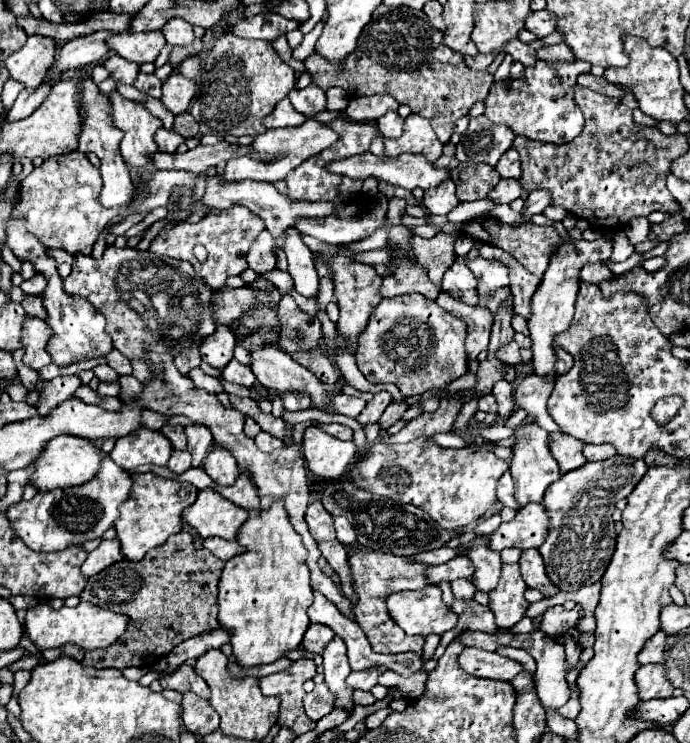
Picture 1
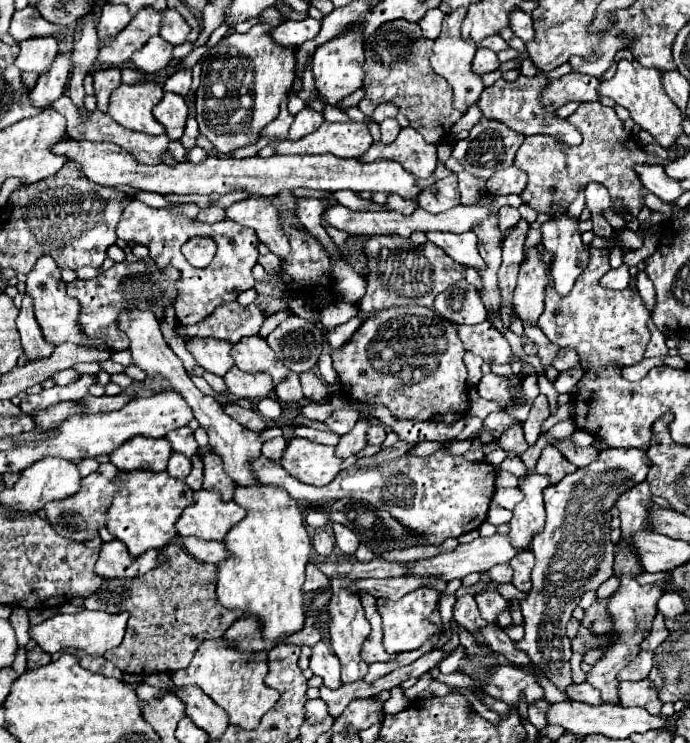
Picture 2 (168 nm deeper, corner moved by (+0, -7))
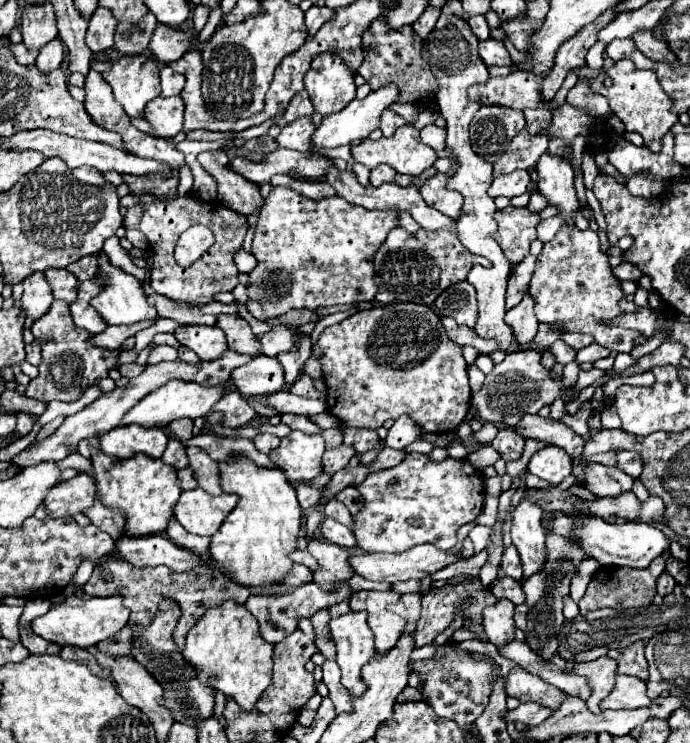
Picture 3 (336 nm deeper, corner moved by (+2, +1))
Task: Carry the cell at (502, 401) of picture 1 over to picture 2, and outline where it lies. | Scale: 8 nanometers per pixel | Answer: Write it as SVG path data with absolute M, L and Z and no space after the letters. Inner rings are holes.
M513 426L511 430L503 432L499 438L497 438L497 444L499 448L503 448L505 452L515 452L515 454L521 454L525 452L529 446L525 442L525 436L523 436L523 428L521 426Z

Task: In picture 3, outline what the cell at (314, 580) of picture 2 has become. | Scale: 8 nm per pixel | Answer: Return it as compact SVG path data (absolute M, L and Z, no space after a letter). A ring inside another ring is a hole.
M295 564L291 568L291 574L285 578L285 584L289 584L291 588L299 588L307 582L313 580L313 572L307 568L307 566L301 566L301 564Z

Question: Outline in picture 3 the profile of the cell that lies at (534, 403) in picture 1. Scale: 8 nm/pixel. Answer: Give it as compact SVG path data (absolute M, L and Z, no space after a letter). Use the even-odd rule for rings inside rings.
M591 344L589 348L583 348L583 350L579 350L577 352L577 358L575 358L575 362L577 364L583 364L583 362L597 362L599 358L605 358L605 356L609 356L611 352L607 350L607 348L603 348L603 346L599 346L599 344Z

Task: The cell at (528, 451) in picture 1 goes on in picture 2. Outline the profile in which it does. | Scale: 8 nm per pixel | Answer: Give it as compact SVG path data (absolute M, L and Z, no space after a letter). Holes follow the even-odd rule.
M531 474L523 484L521 492L525 498L513 508L513 518L509 522L509 538L511 546L527 552L531 550L533 538L543 530L545 526L545 508L543 508L543 490L549 486L547 478L541 474Z

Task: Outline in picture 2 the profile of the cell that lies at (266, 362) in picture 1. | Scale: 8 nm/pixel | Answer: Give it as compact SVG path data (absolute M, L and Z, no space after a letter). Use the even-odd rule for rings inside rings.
M261 336L241 338L237 344L233 344L231 356L235 360L235 366L241 368L243 372L269 372L275 384L279 384L281 378L285 378L289 372L275 358L273 350L267 346L267 342Z

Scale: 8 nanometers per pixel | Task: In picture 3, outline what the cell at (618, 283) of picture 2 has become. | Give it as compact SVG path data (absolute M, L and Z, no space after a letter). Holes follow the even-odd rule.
M621 262L619 266L615 266L613 268L613 274L619 278L619 280L639 280L641 278L641 272L637 270L637 266L635 264L631 264L631 262Z

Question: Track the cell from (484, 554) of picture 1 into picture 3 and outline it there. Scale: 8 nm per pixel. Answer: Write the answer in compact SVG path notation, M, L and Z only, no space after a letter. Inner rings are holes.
M507 598L497 600L493 606L483 610L483 626L487 640L495 646L501 646L515 638L515 622L513 622L513 604Z

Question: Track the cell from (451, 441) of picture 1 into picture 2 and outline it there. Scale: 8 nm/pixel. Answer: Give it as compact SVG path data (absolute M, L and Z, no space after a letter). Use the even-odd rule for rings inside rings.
M477 437L477 441L472 443L471 448L465 453L465 459L470 462L481 462L484 461L484 454L483 454L483 446L484 444L479 440Z

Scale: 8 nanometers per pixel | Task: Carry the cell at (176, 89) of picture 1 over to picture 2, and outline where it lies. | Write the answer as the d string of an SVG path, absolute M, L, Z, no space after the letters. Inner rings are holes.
M163 94L163 100L153 108L153 116L157 122L165 126L165 134L171 140L179 140L185 130L185 120L189 116L185 98L179 94Z

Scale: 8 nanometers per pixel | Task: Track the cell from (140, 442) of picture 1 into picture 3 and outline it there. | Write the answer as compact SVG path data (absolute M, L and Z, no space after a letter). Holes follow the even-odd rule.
M119 426L109 434L103 434L99 440L101 450L113 458L131 458L139 452L151 458L161 458L169 436L161 428L145 430L143 426Z

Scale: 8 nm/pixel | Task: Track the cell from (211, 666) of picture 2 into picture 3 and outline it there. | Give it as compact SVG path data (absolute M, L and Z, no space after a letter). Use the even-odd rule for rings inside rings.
M233 600L207 610L189 630L187 646L183 650L183 658L193 666L197 680L231 696L243 710L253 710L263 690L271 684L271 656L273 644L259 636L257 620L245 606L239 606Z

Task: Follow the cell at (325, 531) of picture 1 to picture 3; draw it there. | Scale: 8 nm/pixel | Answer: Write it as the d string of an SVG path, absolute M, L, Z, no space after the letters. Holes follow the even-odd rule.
M313 538L309 540L307 550L317 558L321 566L321 572L313 574L315 582L319 582L321 586L329 588L331 582L349 580L353 576L353 570L349 566L349 552L343 550L341 546Z

